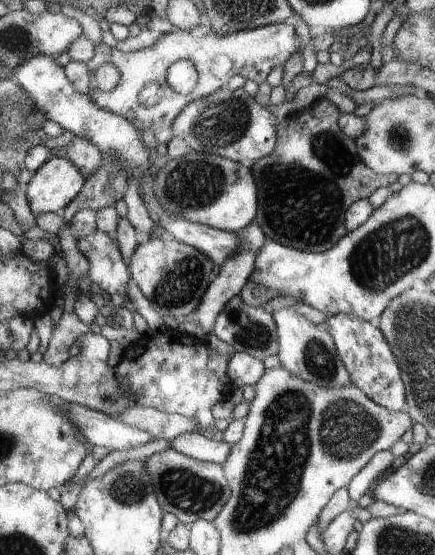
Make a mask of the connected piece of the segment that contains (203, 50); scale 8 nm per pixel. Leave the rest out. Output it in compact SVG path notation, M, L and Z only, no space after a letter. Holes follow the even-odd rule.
M284 22L234 31L226 35L218 35L214 32L198 34L174 28L173 31L164 34L154 45L128 53L99 43L95 46L95 56L87 63L88 67L96 74L98 67L114 63L121 73L120 85L109 92L96 87L89 95L93 97L96 105L130 120L142 133L144 129L150 128L156 142L167 145L174 137L172 125L176 117L194 99L213 94L220 87L228 85L234 75L241 75L246 80L250 79L257 84L264 83L275 67L284 65L298 51L298 45L300 45L300 37L296 29ZM180 60L194 63L200 74L196 89L188 95L174 91L166 81L168 68Z

